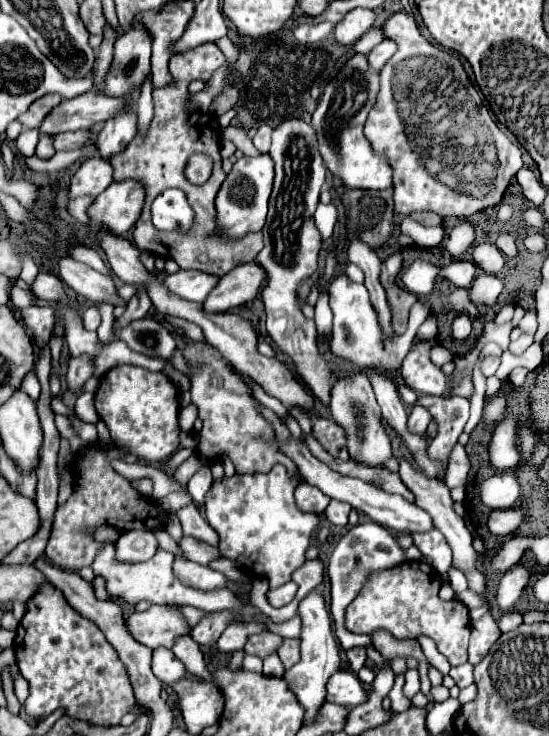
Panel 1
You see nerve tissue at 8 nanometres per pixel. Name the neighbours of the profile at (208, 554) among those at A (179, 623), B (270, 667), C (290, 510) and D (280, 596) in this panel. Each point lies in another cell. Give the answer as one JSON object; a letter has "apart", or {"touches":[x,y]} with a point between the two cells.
{"A":"apart","B":"apart","C":{"touches":[220,551]},"D":"apart"}

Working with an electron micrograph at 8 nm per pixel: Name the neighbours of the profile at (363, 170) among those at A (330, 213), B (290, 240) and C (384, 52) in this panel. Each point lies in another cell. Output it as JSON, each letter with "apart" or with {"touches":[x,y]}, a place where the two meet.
{"A":"apart","B":{"touches":[319,149]},"C":{"touches":[370,66]}}

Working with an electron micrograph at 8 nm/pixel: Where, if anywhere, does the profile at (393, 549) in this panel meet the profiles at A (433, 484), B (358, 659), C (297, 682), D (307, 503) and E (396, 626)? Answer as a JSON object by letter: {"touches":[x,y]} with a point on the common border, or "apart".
{"A":"apart","B":{"touches":[355,645]},"C":{"touches":[333,628]},"D":"apart","E":{"touches":[358,594]}}

